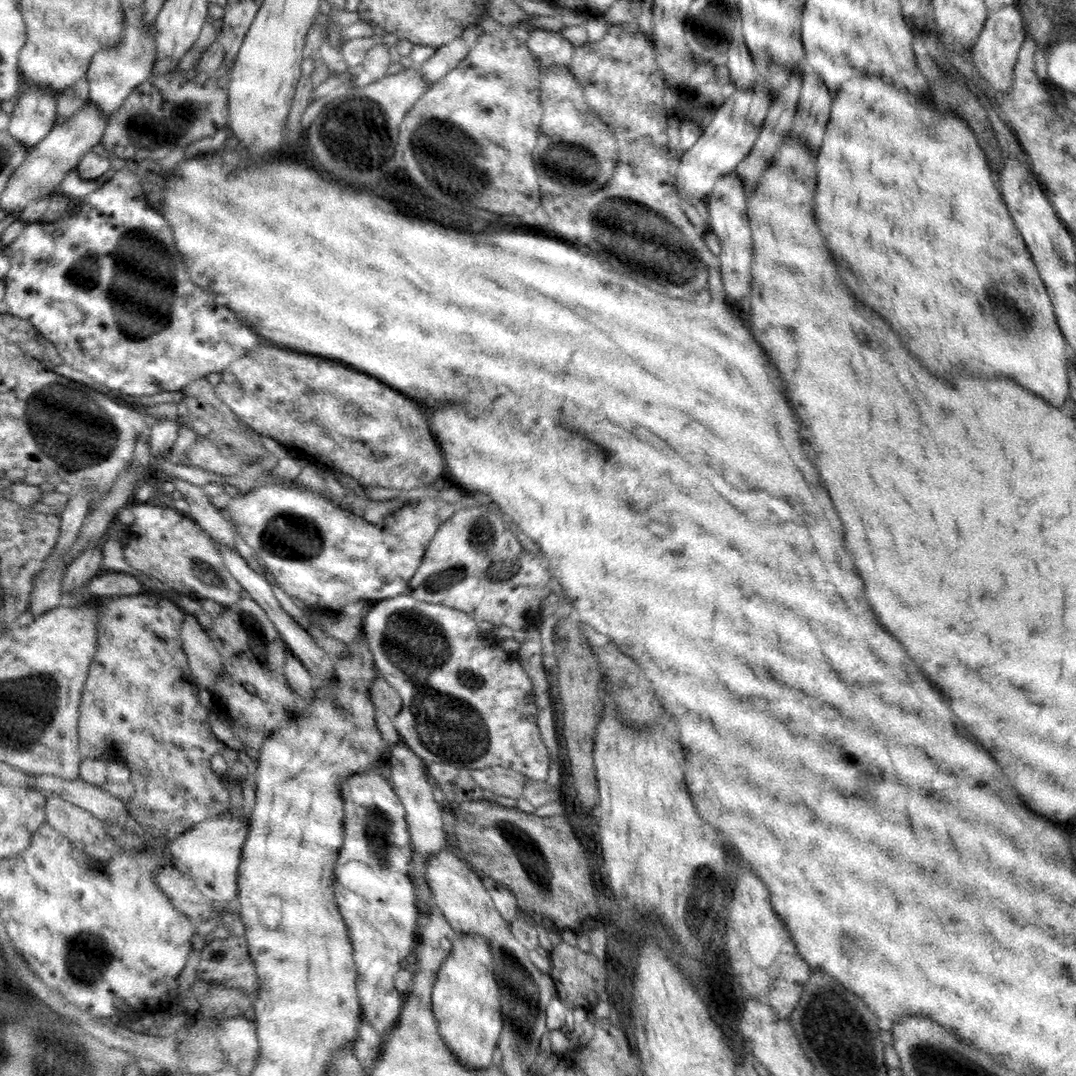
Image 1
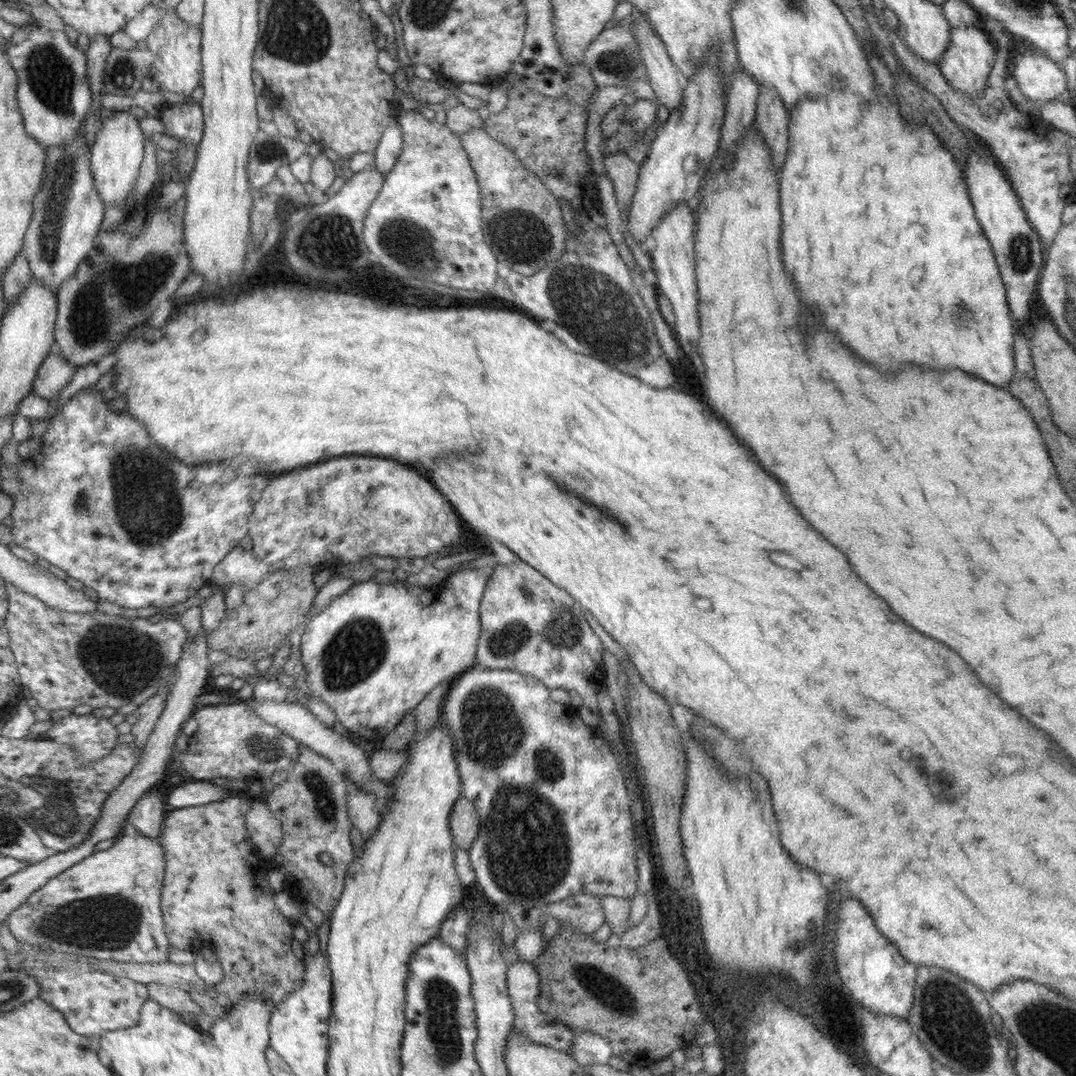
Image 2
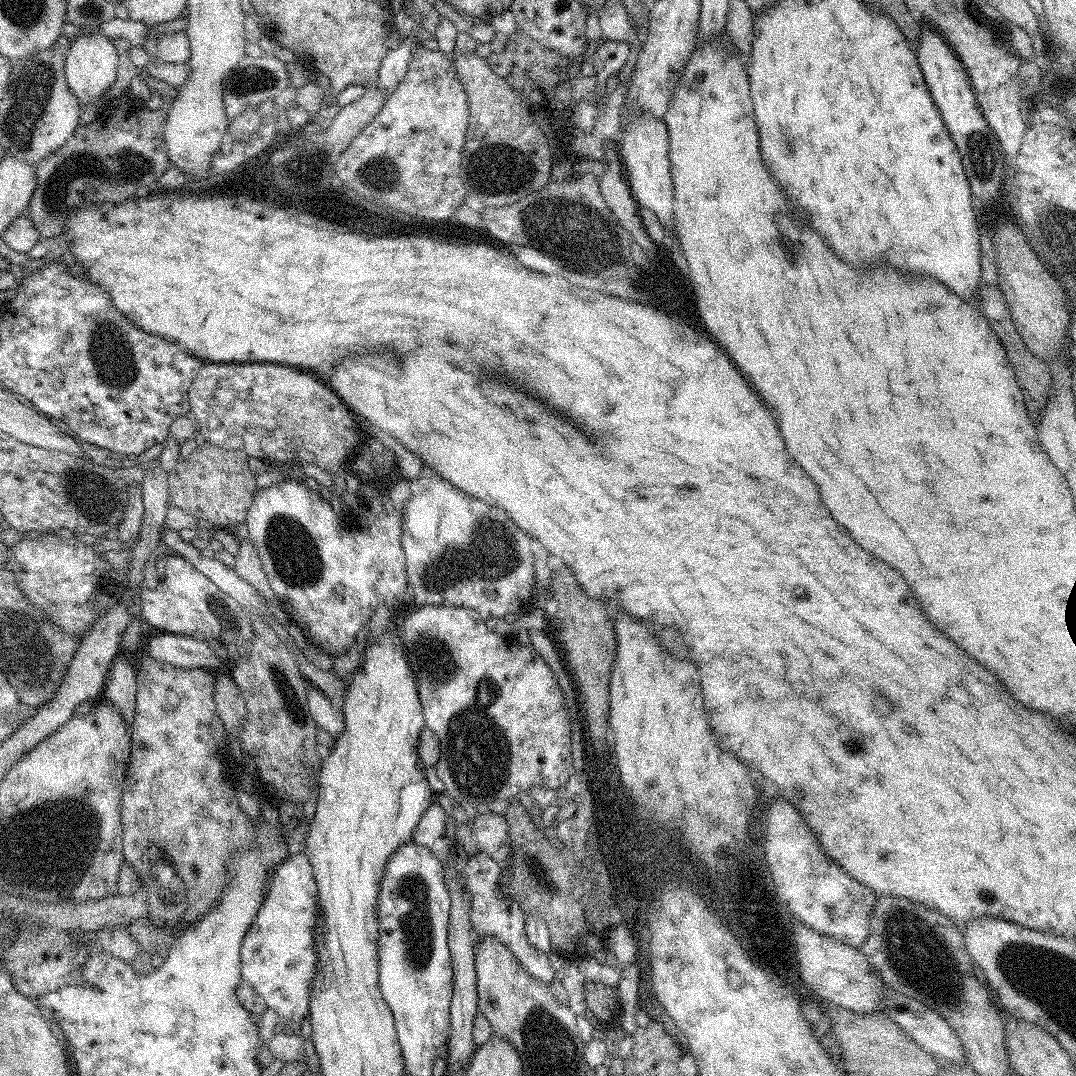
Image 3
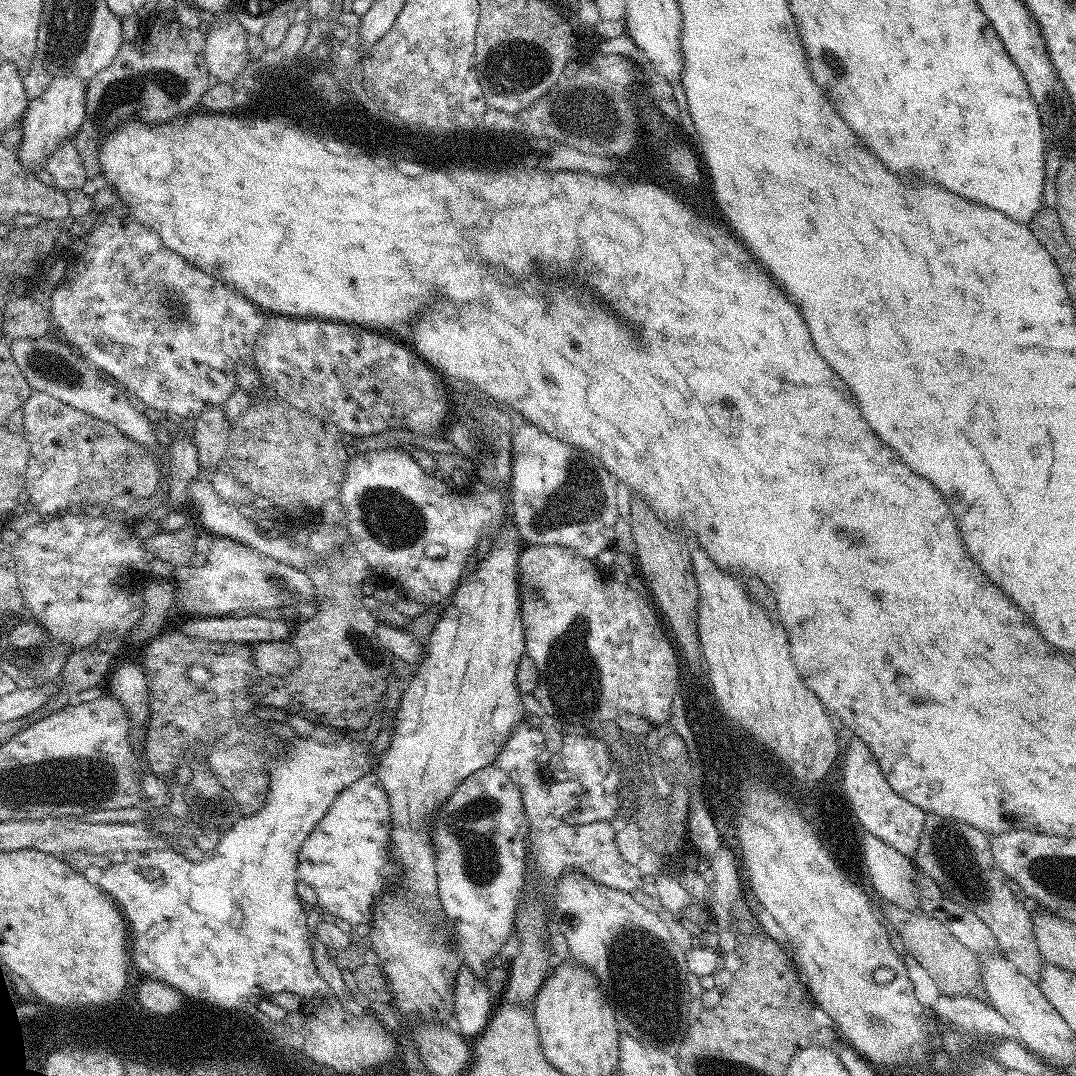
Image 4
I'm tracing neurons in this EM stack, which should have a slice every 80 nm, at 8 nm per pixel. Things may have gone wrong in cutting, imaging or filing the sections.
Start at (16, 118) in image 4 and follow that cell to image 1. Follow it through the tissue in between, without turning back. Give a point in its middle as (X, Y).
(35, 118)

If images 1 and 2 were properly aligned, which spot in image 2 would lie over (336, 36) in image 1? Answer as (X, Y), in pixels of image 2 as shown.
(279, 159)

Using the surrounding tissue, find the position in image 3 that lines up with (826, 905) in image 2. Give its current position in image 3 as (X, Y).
(757, 810)

